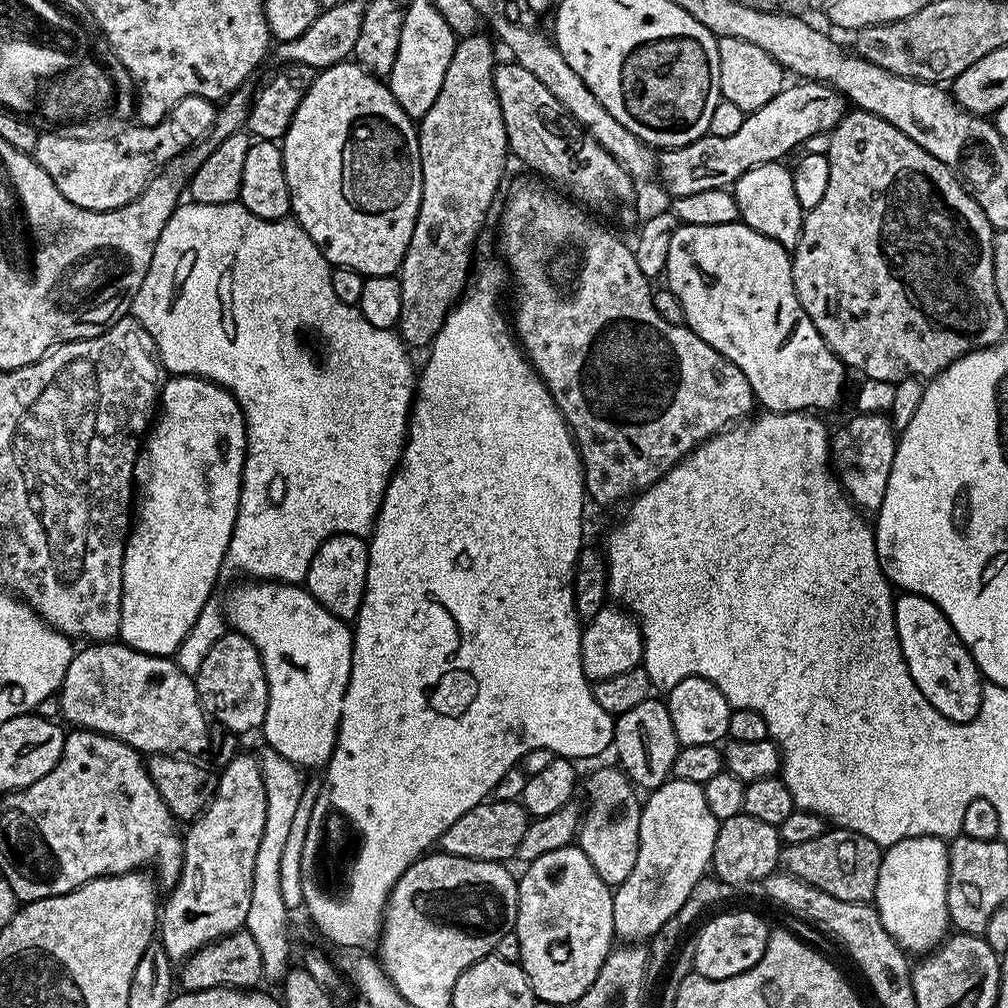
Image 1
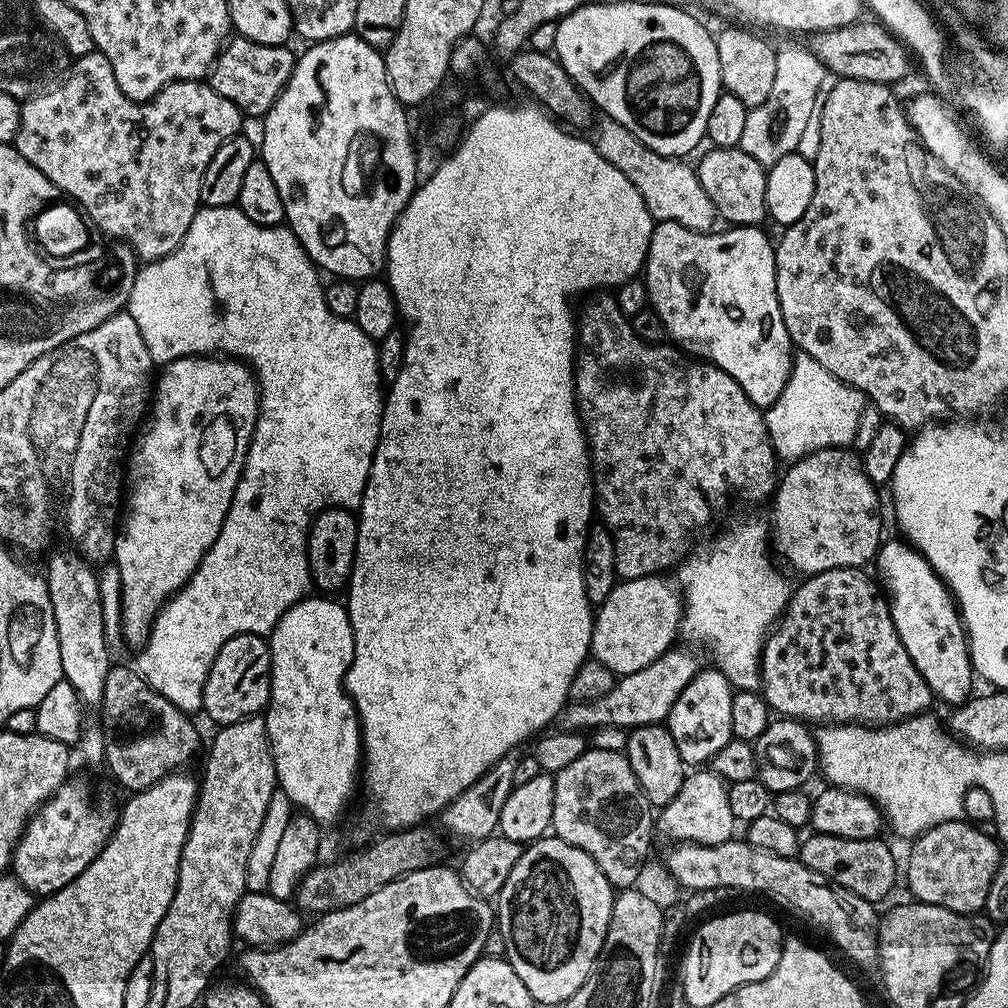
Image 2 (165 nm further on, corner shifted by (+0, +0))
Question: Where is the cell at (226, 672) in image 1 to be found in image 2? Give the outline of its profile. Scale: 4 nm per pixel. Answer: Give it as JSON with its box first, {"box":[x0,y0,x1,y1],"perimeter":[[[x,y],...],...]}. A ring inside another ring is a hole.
{"box":[203,634,272,726],"perimeter":[[[238,634],[234,638],[230,638],[230,642],[226,642],[222,646],[222,650],[218,650],[218,654],[210,666],[210,674],[204,683],[203,715],[208,715],[216,723],[216,726],[245,720],[248,716],[254,716],[265,711],[271,690],[272,650],[269,641],[263,636]]]}

